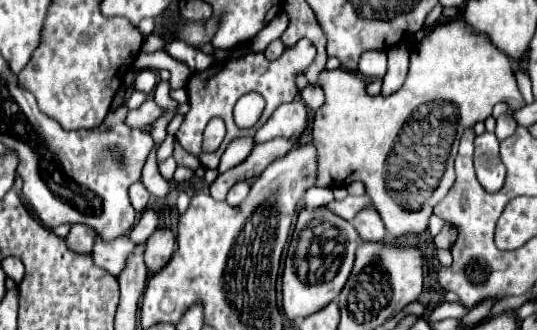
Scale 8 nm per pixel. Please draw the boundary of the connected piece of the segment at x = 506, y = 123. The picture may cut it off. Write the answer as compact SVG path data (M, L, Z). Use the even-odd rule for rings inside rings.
M504 113L504 115L500 115L498 119L496 119L496 137L502 141L502 139L506 139L506 137L510 137L514 131L516 131L516 121L512 121L512 113Z

